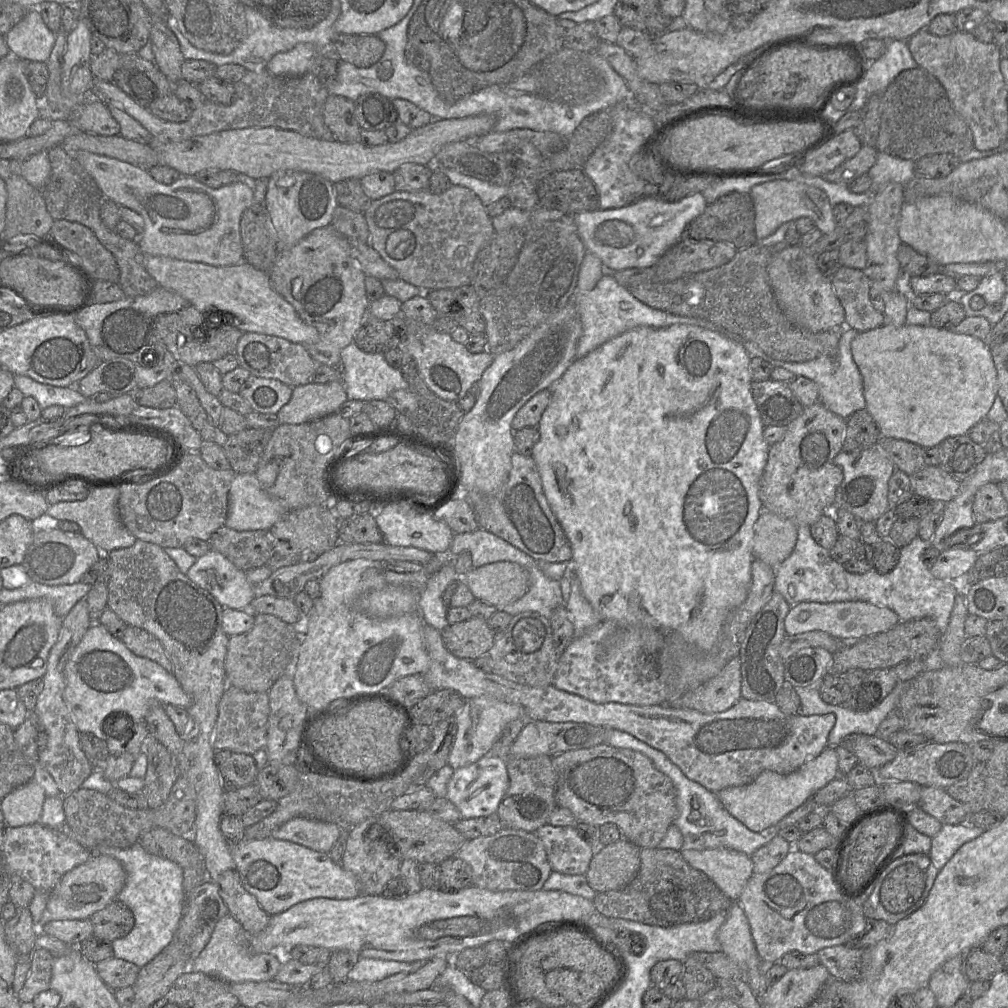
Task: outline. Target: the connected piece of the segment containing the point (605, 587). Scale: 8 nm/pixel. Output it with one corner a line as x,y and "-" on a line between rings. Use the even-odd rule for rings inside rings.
674,324
664,328
637,327
626,331
608,340
584,357
576,358
566,371
550,385
551,400
537,425
540,438
534,445
531,455
537,465
548,504
570,543
572,549
572,559
570,562
573,571
575,571
580,580
582,593
599,614
601,623
604,621
615,621
622,626
639,629
641,632
651,631
658,633
662,638
662,645
660,646
660,650
654,653
656,662
662,651
671,645
681,648
684,652
686,652
688,646
694,646
703,652
705,657
695,665
695,668
690,670
689,690
697,688
718,675
730,661
720,656
720,635
727,617
746,600
751,584
751,565
754,560
752,554
754,525
763,511
763,505
759,497
759,489
760,479
767,462
769,445
764,439
763,431
765,426
751,394
752,378
749,368
750,359
750,356
740,343
728,339
717,332
690,324

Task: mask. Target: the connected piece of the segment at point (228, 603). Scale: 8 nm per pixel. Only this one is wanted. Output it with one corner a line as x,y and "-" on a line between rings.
213,549
197,558
186,575
207,590
223,608
250,609
255,598
254,585
248,581
246,572

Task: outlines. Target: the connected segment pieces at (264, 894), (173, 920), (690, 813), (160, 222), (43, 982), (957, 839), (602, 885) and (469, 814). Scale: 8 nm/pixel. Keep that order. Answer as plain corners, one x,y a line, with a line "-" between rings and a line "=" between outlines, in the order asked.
271,837
244,840
233,848
233,860
244,889
252,894
261,908
270,916
282,913
300,902
313,898
352,899
361,894
356,877
342,865
334,863
328,853
318,852
302,845
=
139,842
126,849
97,845
94,854
115,858
125,870
126,881
116,899
133,912
135,924
129,934
112,941
111,945
115,958
126,960
141,968
174,938
186,902
183,869
171,860
148,853
=
609,729
607,731
607,740
604,744
617,748
627,748
644,754
652,761
656,769
671,779
676,789
676,806
678,810
674,825
678,827
683,836
682,850
704,850
725,847
751,856
774,835
770,832
756,833
749,830
728,813
718,800
716,793
688,779
664,753
636,737
617,729
=
84,150
77,151
73,155
95,180
104,198
113,201
118,206
127,207
142,216
144,230
136,242
143,254
199,262
216,267
246,263
243,259
240,219
244,210
253,204
254,192
245,182
237,181
214,189
199,182
193,176
181,175
172,184
165,185
154,180
148,170
124,161
=
35,948
31,954
31,968
23,988
17,994
21,1002
31,1002
41,992
50,989
55,957
44,948
=
968,823
942,825
941,830
932,837
929,852
932,864
940,871
964,843
977,838
984,831
=
624,838
596,848
584,874
589,886
596,892
624,888
639,871
640,850
=
485,755
476,762
454,770
447,784
446,798
459,810
462,819
494,814
509,788
507,758

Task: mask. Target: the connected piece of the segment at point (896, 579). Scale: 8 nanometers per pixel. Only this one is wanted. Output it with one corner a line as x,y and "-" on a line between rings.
810,526
797,527
797,540
791,554
775,568
774,591
780,593
789,607
801,602
832,603
844,601
864,601
878,607
893,610
900,621
908,621
924,617
933,618
940,635
943,635
949,624
950,616
955,604
955,598
960,593
960,582
938,579
933,576
923,562
923,553
928,543
919,536
915,537
907,546
900,549
900,559
896,567
889,573
881,574
874,568
863,574
847,572
843,565
834,561
829,551
819,546
812,538

